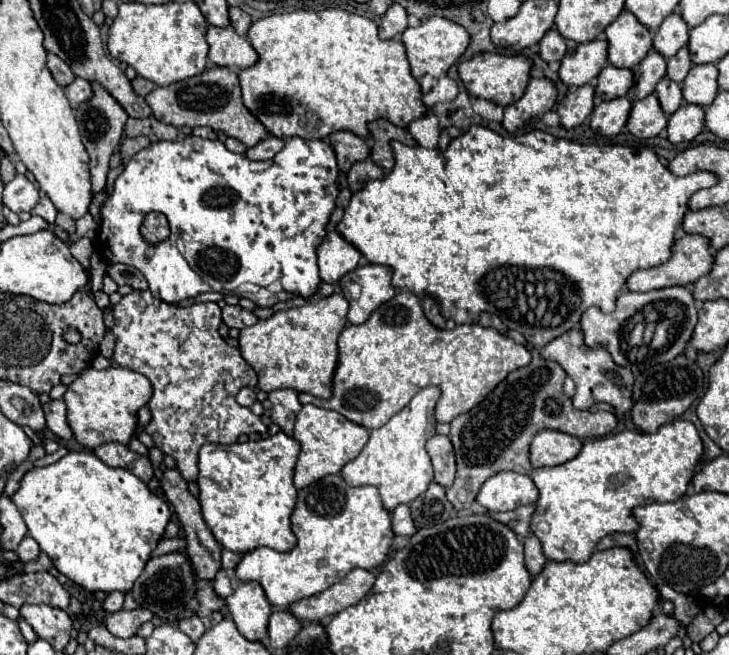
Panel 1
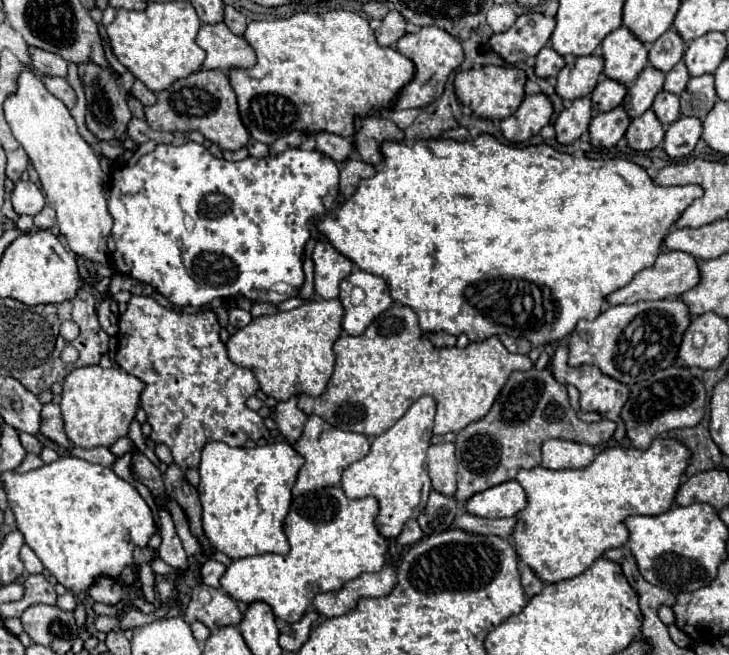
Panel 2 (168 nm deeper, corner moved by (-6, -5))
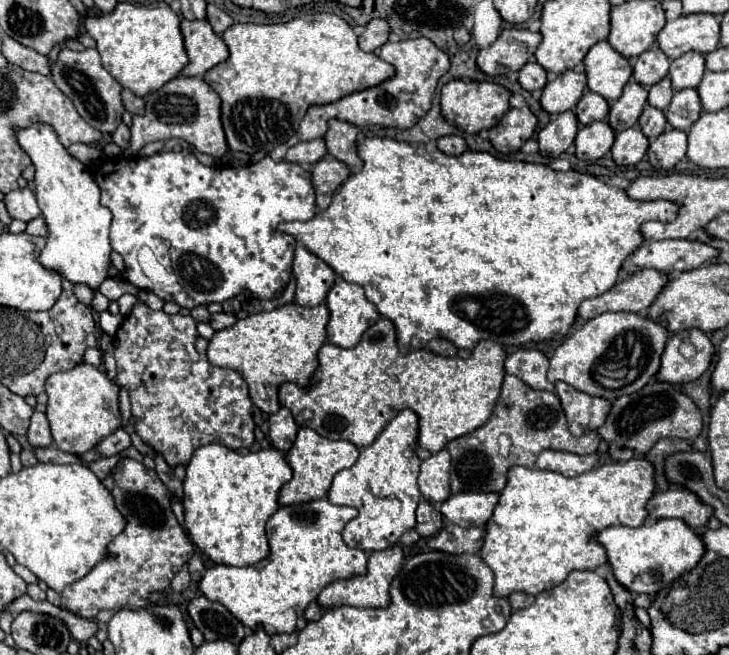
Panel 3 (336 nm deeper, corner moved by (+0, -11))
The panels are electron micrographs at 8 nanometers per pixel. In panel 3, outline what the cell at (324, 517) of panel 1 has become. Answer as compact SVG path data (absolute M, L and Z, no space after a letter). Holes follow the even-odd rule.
M328 499L310 501L308 505L298 507L280 507L266 523L270 555L252 567L216 565L206 569L200 579L202 595L208 597L210 601L222 603L236 619L240 619L250 629L258 629L258 625L262 625L268 635L292 633L296 629L296 619L302 617L308 603L316 601L318 593L328 583L366 573L366 559L368 559L366 553L360 549L348 549L342 541L342 527L356 515L358 511L354 511L354 507L332 505Z

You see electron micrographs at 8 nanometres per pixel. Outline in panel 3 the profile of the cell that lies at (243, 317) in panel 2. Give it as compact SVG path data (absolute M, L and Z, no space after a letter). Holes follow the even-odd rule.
M216 313L216 315L210 315L210 327L212 327L214 331L226 329L226 327L230 327L234 321L236 321L236 317L230 315L230 313Z

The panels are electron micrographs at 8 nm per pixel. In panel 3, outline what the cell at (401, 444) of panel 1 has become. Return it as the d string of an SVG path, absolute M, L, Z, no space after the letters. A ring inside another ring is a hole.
M404 409L384 427L384 431L376 437L376 441L372 445L368 445L360 451L358 461L350 469L342 469L334 475L334 481L328 491L328 501L334 505L350 505L350 507L358 509L358 517L348 521L342 531L342 539L348 547L356 547L356 549L362 549L368 553L388 549L400 541L402 533L406 533L408 529L414 529L414 525L416 525L414 511L422 497L418 491L418 483L416 483L418 471L420 471L420 459L414 453L416 439L418 439L418 417L414 411Z

